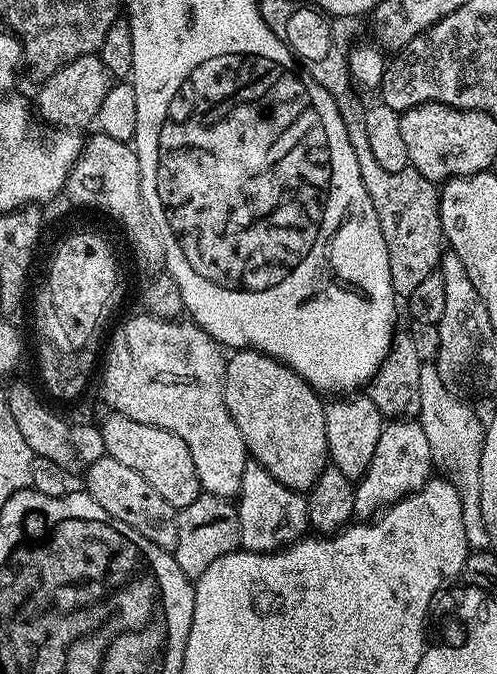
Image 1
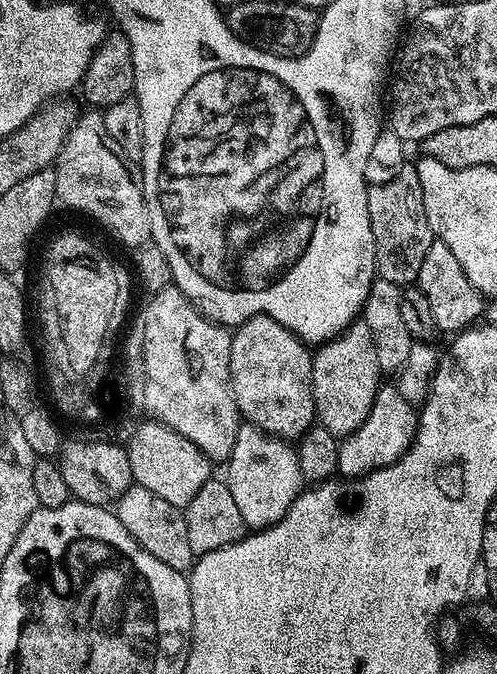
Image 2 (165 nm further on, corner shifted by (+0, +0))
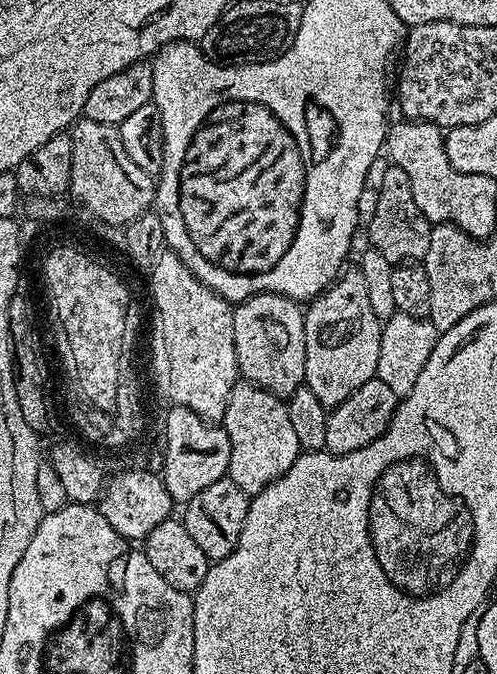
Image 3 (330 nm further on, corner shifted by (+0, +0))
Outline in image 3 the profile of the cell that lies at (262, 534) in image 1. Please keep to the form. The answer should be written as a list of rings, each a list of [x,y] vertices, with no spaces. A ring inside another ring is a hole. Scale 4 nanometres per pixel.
[[[238,380],[227,399],[226,414],[222,421],[224,433],[230,438],[230,466],[227,479],[238,486],[248,497],[257,496],[266,486],[270,486],[294,462],[302,451],[298,434],[290,423],[287,403],[264,388],[245,380]]]

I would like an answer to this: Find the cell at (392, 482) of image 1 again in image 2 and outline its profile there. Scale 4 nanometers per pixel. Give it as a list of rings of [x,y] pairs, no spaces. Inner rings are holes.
[[[380,387],[374,394],[374,406],[370,406],[370,414],[366,414],[366,422],[339,441],[337,473],[349,480],[359,480],[374,470],[398,462],[398,458],[402,458],[402,454],[406,454],[414,442],[417,419],[417,409],[406,402],[406,398],[402,398],[399,387]]]

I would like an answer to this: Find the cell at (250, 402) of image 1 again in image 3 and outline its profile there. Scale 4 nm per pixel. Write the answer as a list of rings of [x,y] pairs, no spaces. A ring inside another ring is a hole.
[[[259,292],[233,307],[234,354],[239,375],[270,394],[287,398],[304,384],[306,322],[304,308],[277,292]]]

